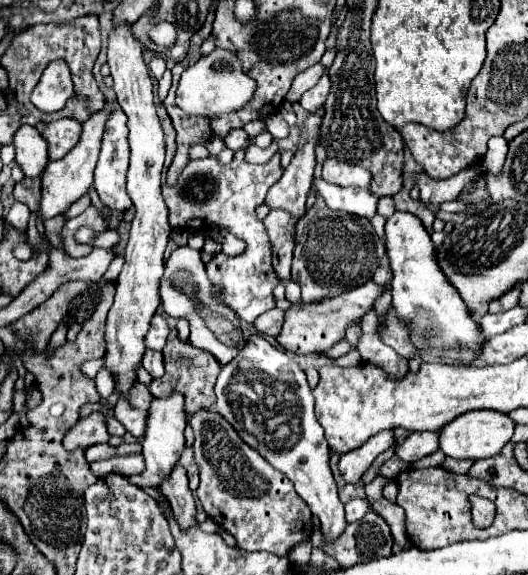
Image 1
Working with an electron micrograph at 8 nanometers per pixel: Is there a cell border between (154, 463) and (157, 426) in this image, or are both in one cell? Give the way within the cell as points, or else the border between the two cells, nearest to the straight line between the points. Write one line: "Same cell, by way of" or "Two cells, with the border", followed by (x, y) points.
Same cell, by way of (151, 461)

